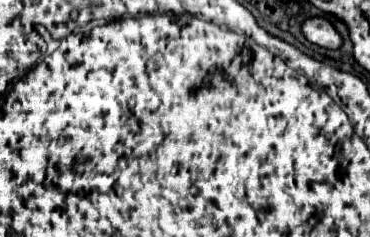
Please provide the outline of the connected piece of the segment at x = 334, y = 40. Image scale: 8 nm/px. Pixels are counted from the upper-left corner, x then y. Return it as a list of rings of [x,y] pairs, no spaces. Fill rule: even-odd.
[[[311,17],[305,19],[301,25],[301,33],[305,39],[313,45],[319,45],[323,49],[339,49],[341,47],[341,35],[335,31],[335,27],[321,17]]]

